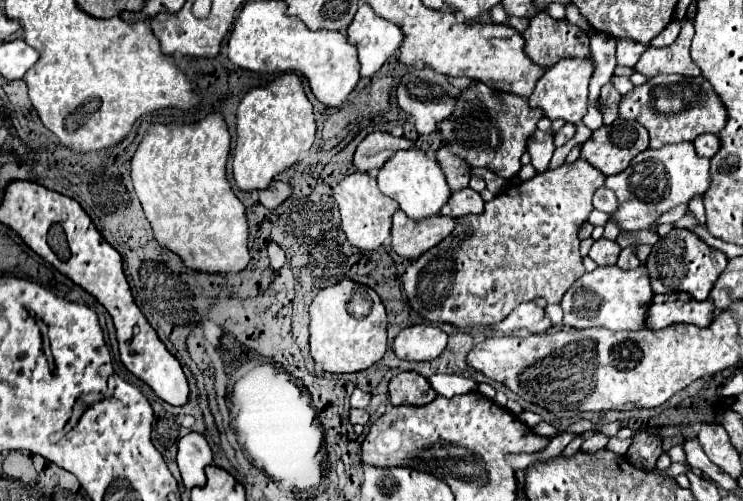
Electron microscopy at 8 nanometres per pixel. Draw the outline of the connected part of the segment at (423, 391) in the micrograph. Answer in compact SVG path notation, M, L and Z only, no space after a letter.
M401 372L389 382L389 398L395 406L419 406L431 402L435 396L437 392L431 388L427 378L417 372Z

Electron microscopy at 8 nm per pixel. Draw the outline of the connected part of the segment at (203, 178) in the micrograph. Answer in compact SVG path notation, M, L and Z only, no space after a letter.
M211 112L205 118L201 118L195 124L149 124L143 140L137 146L137 152L131 158L131 180L135 186L135 192L141 200L143 212L155 232L155 238L159 244L163 244L165 248L173 250L175 254L179 254L185 262L187 268L191 270L201 270L201 272L221 272L221 274L231 274L231 272L239 272L247 266L249 262L249 252L247 252L247 218L245 218L245 206L239 202L239 198L233 194L231 184L227 180L227 160L229 160L229 150L231 150L231 136L227 130L227 124L221 116L221 112Z

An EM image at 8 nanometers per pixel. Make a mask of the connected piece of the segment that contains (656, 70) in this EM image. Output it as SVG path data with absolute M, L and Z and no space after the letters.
M689 18L683 20L681 32L671 46L655 48L647 46L647 50L639 56L635 70L653 78L657 74L681 74L681 76L701 76L699 66L691 60L689 48L693 38L693 22Z

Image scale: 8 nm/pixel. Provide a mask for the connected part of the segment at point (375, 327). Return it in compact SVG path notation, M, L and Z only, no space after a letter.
M343 278L333 286L321 288L309 306L309 316L311 356L325 372L359 372L379 362L387 352L385 306L379 294L369 286Z

